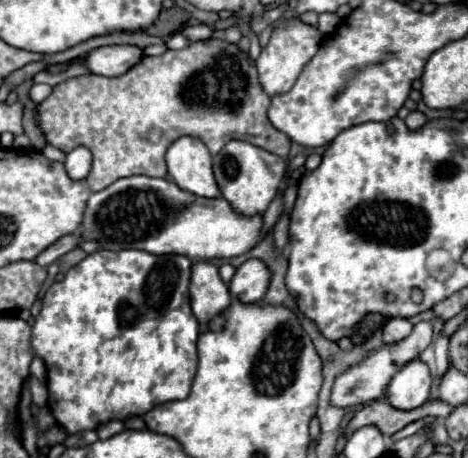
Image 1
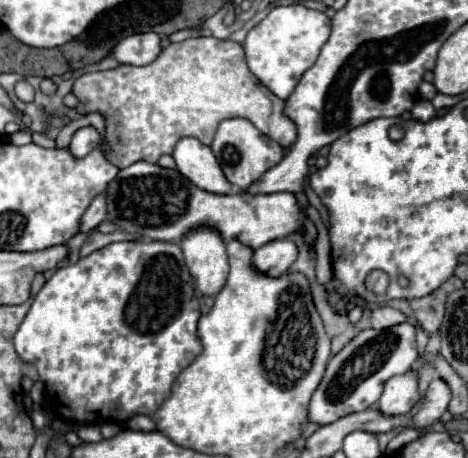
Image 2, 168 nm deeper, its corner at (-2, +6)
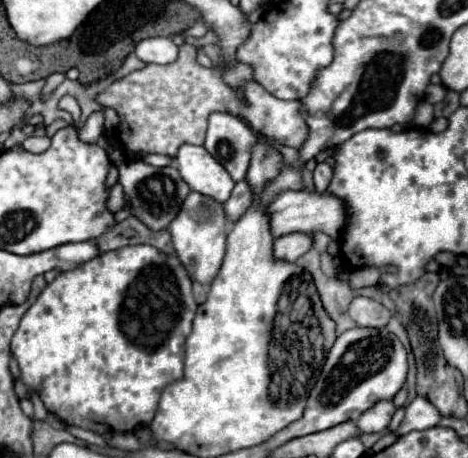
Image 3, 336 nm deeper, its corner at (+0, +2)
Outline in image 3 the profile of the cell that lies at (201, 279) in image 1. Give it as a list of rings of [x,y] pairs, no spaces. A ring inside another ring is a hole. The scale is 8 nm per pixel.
[[[195,191],[189,193],[189,197],[185,199],[177,219],[169,227],[169,233],[173,239],[175,253],[177,253],[179,261],[183,263],[183,267],[187,269],[187,273],[191,275],[191,279],[201,283],[201,285],[209,285],[217,277],[217,273],[221,269],[223,255],[225,255],[227,219],[225,219],[223,205],[213,201],[211,197],[199,195]]]

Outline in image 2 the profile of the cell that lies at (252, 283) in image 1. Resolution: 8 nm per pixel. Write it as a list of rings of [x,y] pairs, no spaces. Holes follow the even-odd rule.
[[[275,239],[255,251],[253,265],[271,277],[279,277],[287,273],[297,255],[299,249],[291,239]]]

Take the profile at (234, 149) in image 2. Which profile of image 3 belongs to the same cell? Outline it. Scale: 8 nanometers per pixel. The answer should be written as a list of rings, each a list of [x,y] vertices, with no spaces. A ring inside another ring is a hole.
[[[213,113],[209,117],[205,149],[227,169],[233,181],[245,179],[257,141],[257,133],[241,119],[229,113]]]

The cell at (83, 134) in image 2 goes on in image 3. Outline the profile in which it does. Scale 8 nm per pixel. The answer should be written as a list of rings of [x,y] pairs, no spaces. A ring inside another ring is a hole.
[[[95,111],[85,121],[85,125],[79,129],[79,139],[83,143],[97,143],[97,139],[101,137],[101,133],[103,133],[103,113],[101,111]]]

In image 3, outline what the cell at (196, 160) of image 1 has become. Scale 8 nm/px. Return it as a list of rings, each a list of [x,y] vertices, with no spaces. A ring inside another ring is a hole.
[[[181,145],[175,157],[177,171],[183,181],[197,193],[207,195],[219,203],[225,203],[235,187],[235,181],[225,173],[223,165],[217,163],[205,147]]]

